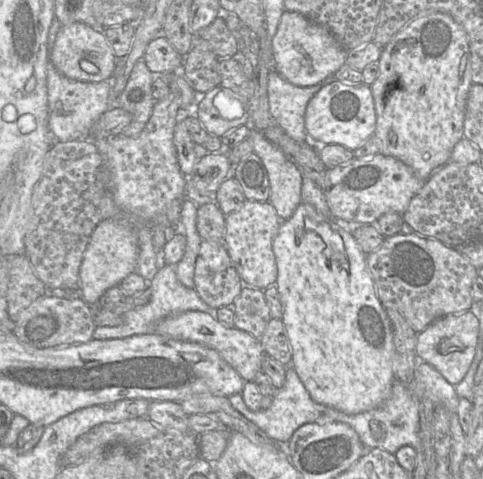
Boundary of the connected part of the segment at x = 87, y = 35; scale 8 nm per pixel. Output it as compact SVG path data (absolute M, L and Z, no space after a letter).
M82 22L61 26L50 59L64 76L81 82L107 80L115 70L115 54L105 34Z

